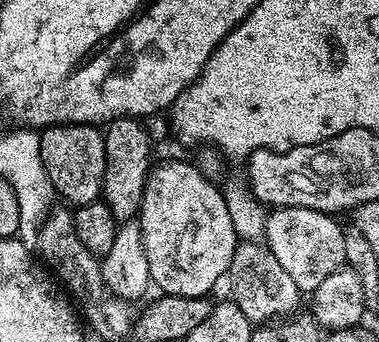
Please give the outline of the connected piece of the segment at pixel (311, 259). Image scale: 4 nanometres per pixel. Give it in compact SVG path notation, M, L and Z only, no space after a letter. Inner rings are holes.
M308 207L277 208L269 214L265 218L264 241L277 262L288 271L300 293L315 292L330 274L346 265L345 230L339 226L336 217Z

